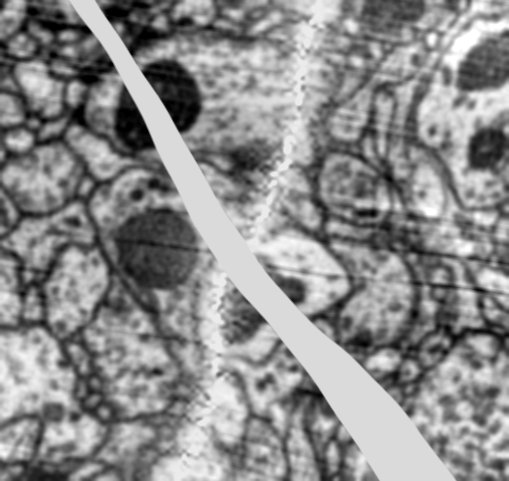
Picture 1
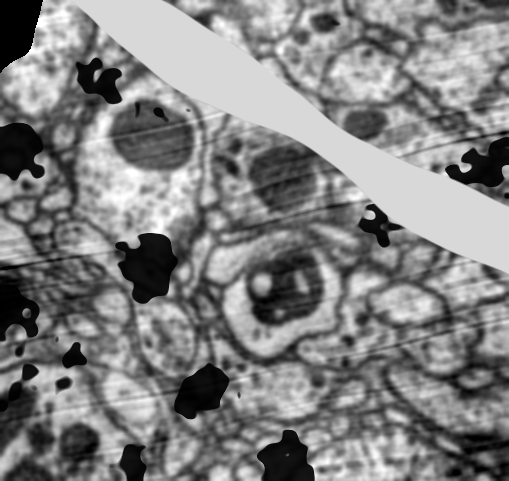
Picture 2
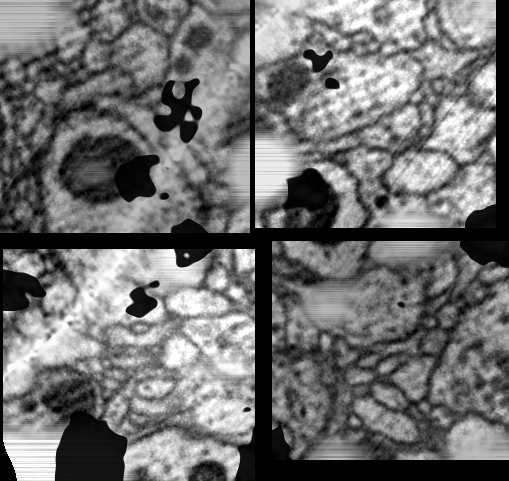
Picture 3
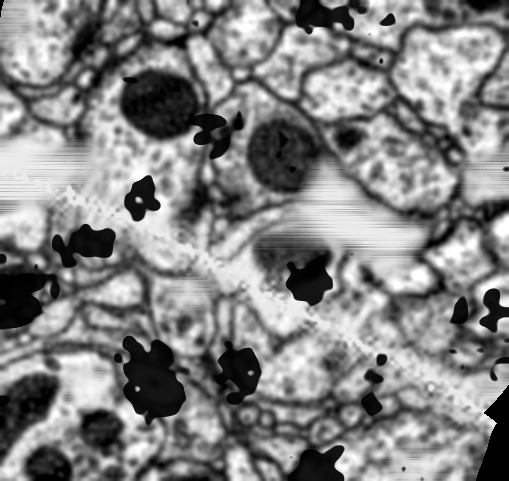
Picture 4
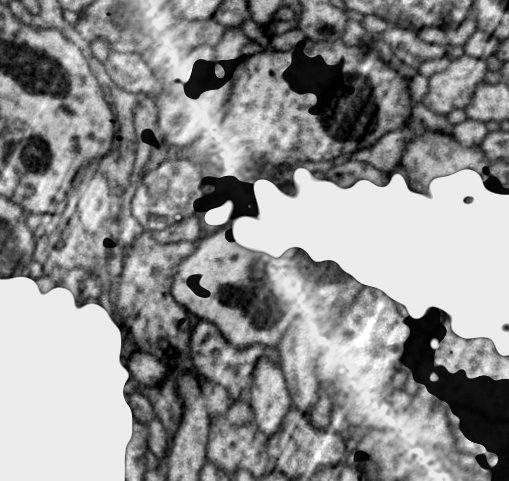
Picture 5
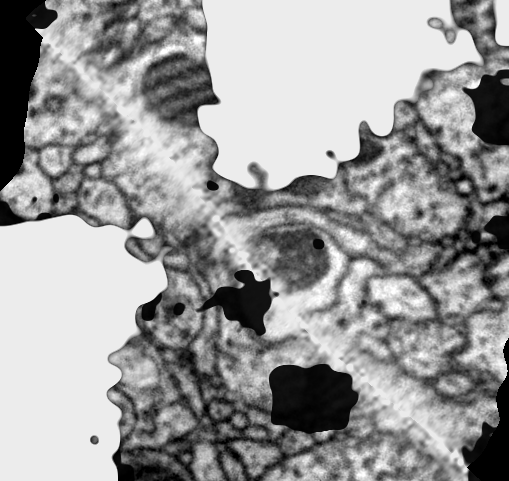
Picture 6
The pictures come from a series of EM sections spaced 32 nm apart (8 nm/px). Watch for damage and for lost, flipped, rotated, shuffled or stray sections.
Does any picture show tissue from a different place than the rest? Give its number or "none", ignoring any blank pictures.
none

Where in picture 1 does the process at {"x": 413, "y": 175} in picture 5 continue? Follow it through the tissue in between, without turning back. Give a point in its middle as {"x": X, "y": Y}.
{"x": 43, "y": 181}

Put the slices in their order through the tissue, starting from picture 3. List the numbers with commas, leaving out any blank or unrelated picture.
3, 2, 6, 4, 1, 5

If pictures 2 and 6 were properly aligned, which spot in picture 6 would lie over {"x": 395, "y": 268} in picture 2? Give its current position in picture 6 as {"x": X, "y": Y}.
{"x": 401, "y": 260}

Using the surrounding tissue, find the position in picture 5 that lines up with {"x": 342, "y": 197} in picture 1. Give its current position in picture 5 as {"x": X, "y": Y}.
{"x": 179, "y": 201}

